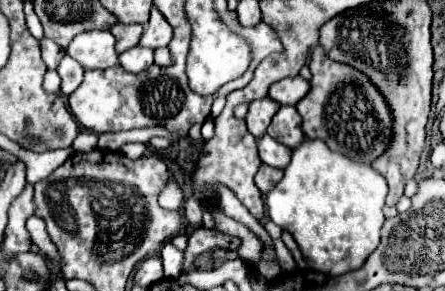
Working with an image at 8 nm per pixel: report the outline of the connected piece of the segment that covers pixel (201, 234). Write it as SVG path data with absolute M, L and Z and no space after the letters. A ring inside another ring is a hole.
M196 229L188 241L188 247L184 251L184 269L188 269L192 265L192 261L204 253L210 251L214 247L228 247L230 237L226 233L220 231L212 231L212 229Z

